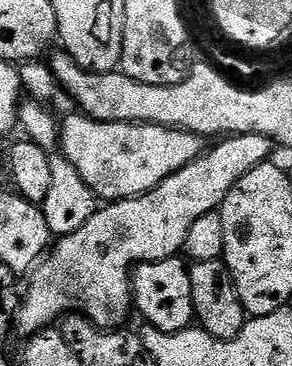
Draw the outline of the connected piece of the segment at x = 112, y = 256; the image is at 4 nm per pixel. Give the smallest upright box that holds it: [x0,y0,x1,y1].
[17,134,272,336]

